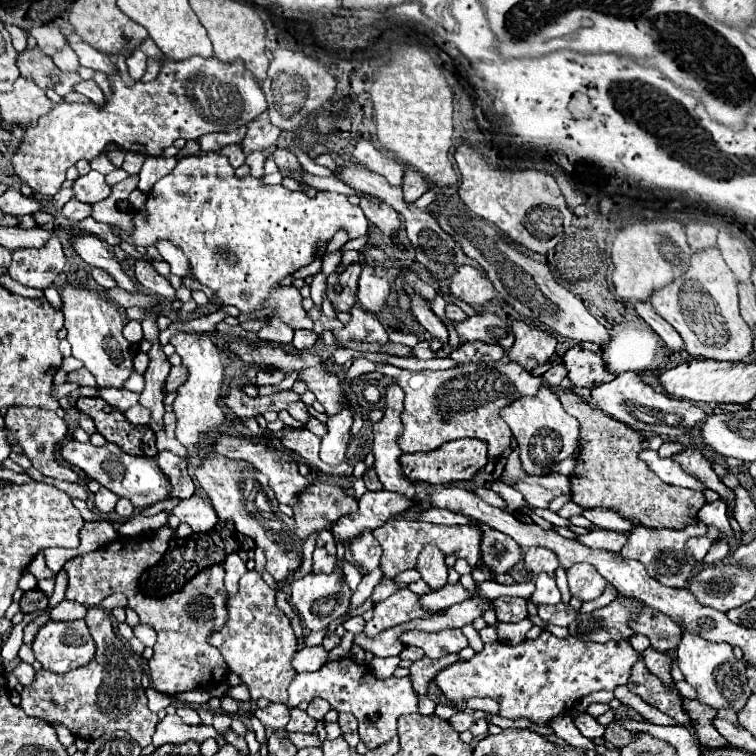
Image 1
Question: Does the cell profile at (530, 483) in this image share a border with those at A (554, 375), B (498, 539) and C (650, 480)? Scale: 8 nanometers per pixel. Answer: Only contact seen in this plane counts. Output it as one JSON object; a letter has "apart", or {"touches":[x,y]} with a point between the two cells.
{"A":"apart","B":"apart","C":{"touches":[569,484]}}

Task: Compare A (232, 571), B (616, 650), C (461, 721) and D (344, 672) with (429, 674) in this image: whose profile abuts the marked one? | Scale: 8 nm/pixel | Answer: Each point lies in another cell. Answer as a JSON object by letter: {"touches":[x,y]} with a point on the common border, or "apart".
{"A":"apart","B":{"touches":[445,668]},"C":"apart","D":{"touches":[412,686]}}

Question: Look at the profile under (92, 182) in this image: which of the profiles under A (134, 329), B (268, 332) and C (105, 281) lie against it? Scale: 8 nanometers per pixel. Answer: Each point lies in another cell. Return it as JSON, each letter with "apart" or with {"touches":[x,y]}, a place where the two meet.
{"A":"apart","B":"apart","C":"apart"}

